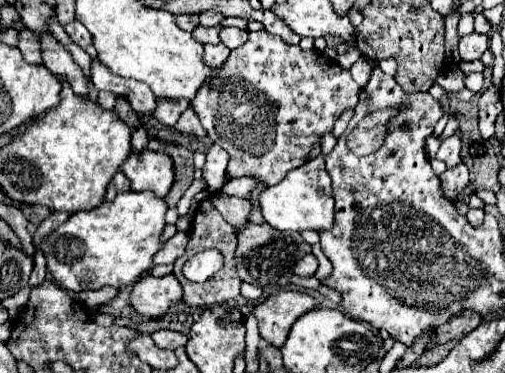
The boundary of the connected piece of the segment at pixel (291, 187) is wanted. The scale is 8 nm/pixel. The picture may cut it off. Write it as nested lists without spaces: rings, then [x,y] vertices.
[[[325,133],[321,137],[321,155],[299,169],[293,169],[285,175],[285,179],[277,185],[265,187],[259,195],[259,207],[265,223],[279,231],[303,231],[303,229],[329,229],[333,227],[333,195],[331,195],[331,181],[325,173],[323,155],[335,147],[335,135]]]

